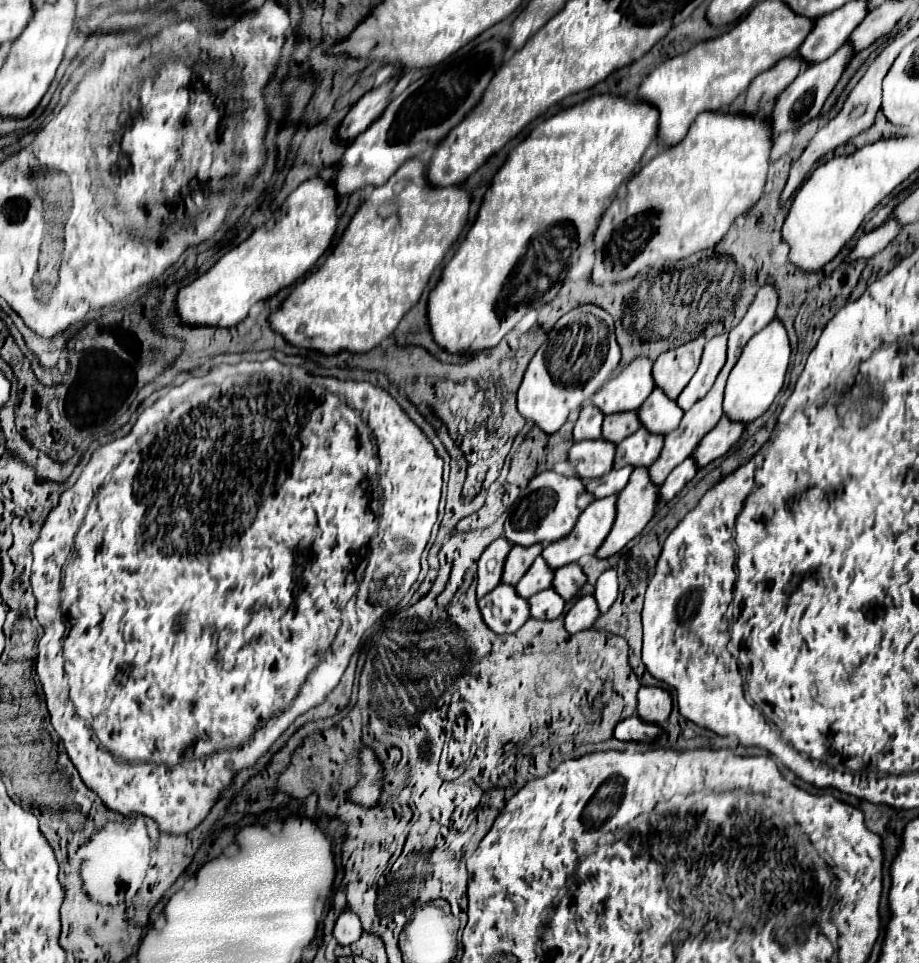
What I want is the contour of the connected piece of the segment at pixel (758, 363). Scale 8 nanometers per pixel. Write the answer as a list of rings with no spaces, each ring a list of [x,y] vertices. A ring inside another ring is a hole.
[[[774,319],[746,343],[738,363],[734,365],[724,393],[724,415],[730,421],[742,421],[742,423],[750,423],[756,417],[760,417],[770,407],[770,403],[776,399],[776,395],[784,385],[788,359],[790,359],[790,343],[786,329],[778,319]]]

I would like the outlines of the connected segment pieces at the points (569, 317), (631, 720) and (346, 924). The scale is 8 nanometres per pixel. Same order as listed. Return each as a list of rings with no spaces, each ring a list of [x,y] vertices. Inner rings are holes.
[[[580,305],[566,313],[548,333],[544,345],[532,357],[520,389],[516,405],[524,419],[532,419],[544,433],[558,431],[570,411],[590,399],[610,373],[618,367],[620,347],[614,335],[614,319],[596,305]]]
[[[628,717],[614,727],[614,739],[620,739],[620,741],[650,743],[656,739],[656,735],[660,735],[660,727],[650,725],[640,717]]]
[[[346,911],[342,913],[336,923],[334,923],[334,929],[332,929],[332,937],[336,939],[338,945],[350,945],[354,941],[358,941],[362,937],[362,927],[360,927],[360,919],[358,915]]]

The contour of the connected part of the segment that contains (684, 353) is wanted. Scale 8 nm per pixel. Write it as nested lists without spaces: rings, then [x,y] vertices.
[[[698,337],[678,349],[662,353],[654,361],[654,367],[652,367],[654,385],[660,387],[670,399],[676,401],[678,395],[682,393],[682,389],[688,385],[688,381],[696,373],[704,343],[706,343],[706,339]]]

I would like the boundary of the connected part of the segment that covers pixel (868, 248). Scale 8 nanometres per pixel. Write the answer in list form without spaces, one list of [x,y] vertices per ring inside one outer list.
[[[888,219],[882,227],[870,231],[870,233],[864,233],[858,239],[858,243],[852,247],[852,251],[848,253],[848,257],[844,261],[852,263],[852,261],[858,261],[858,259],[874,257],[898,235],[898,231],[900,231],[900,225],[894,219]]]

